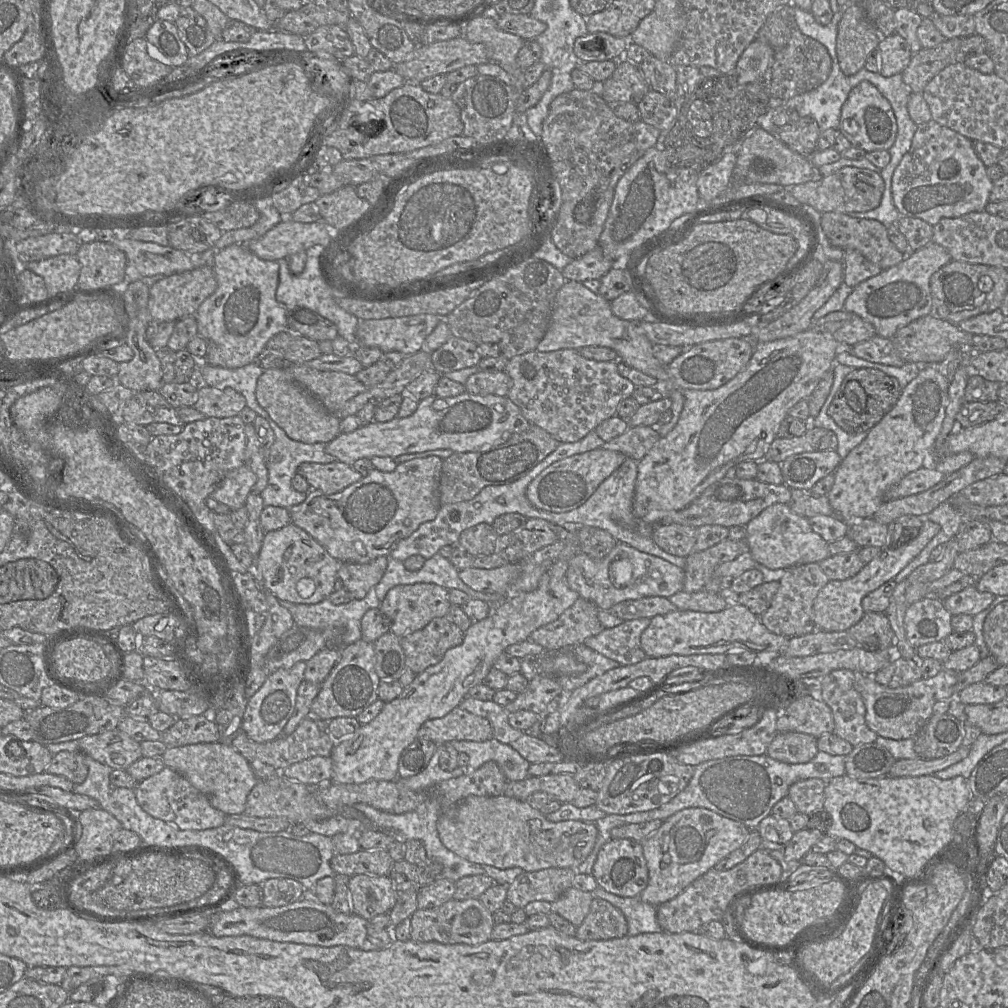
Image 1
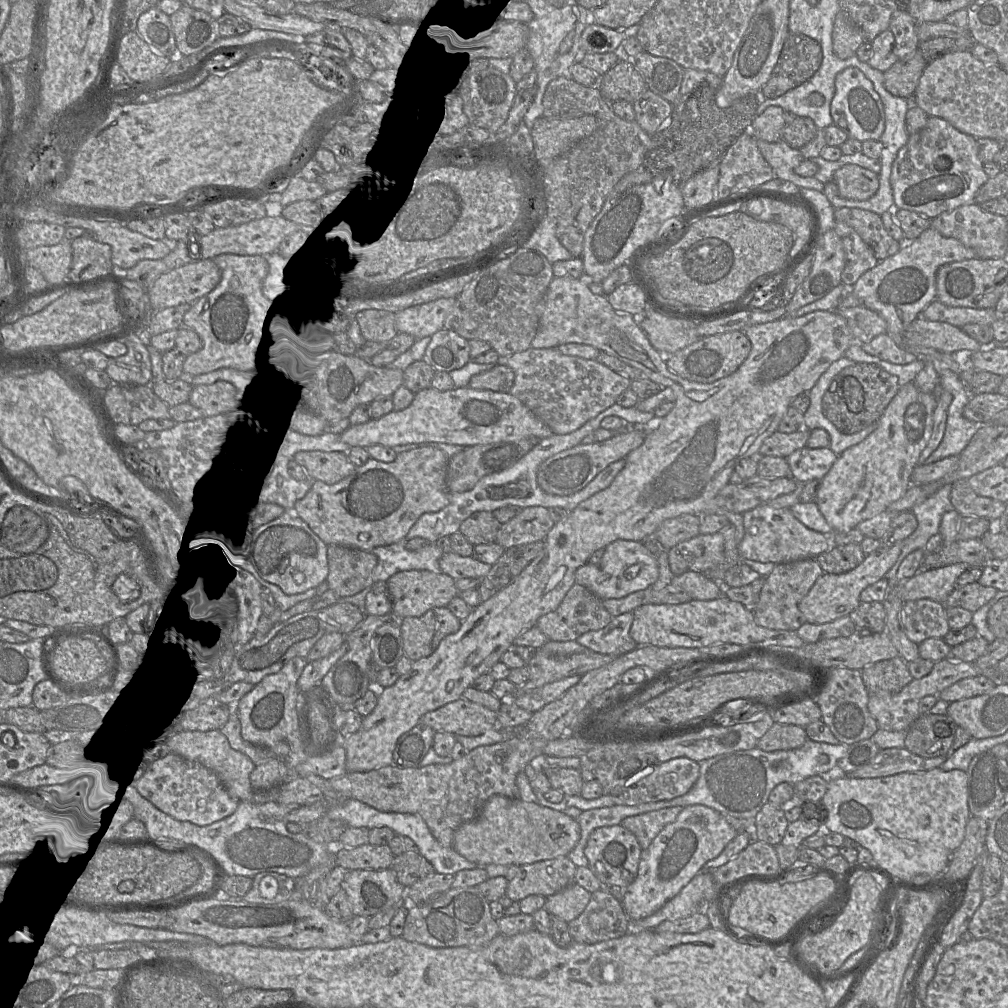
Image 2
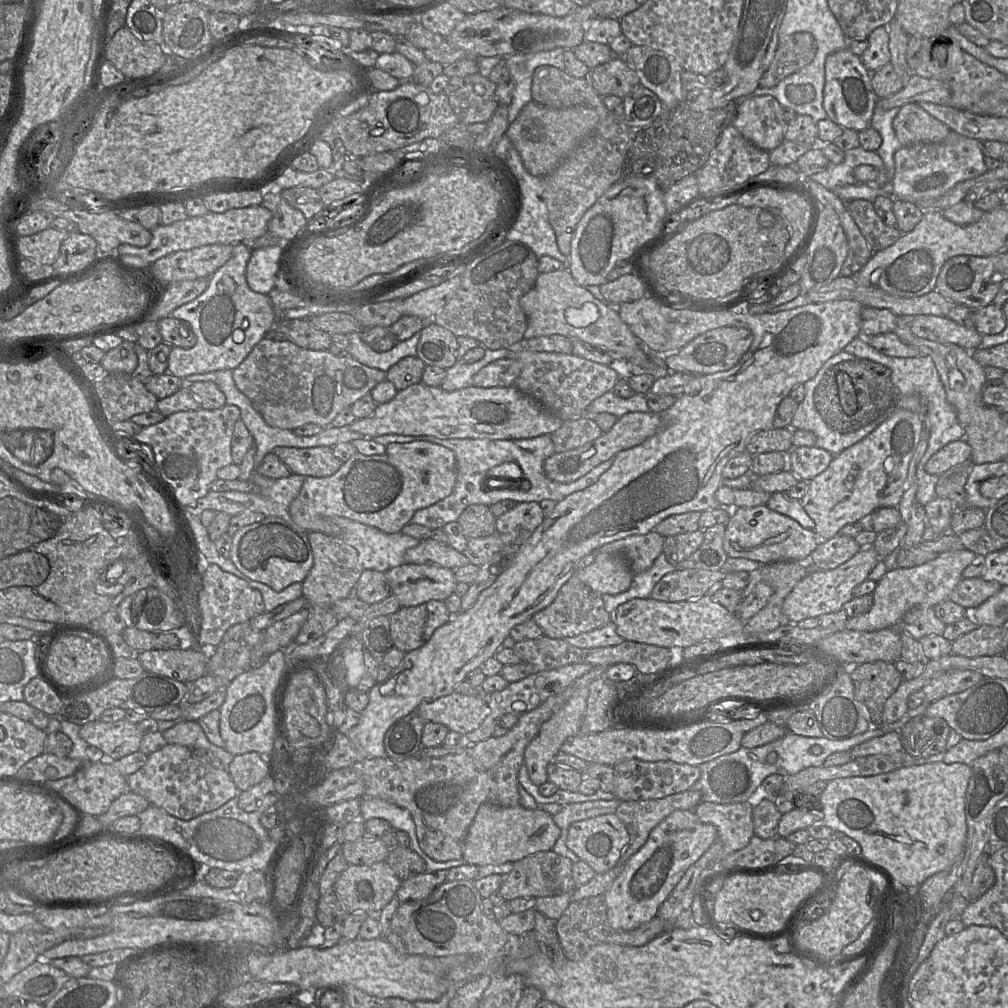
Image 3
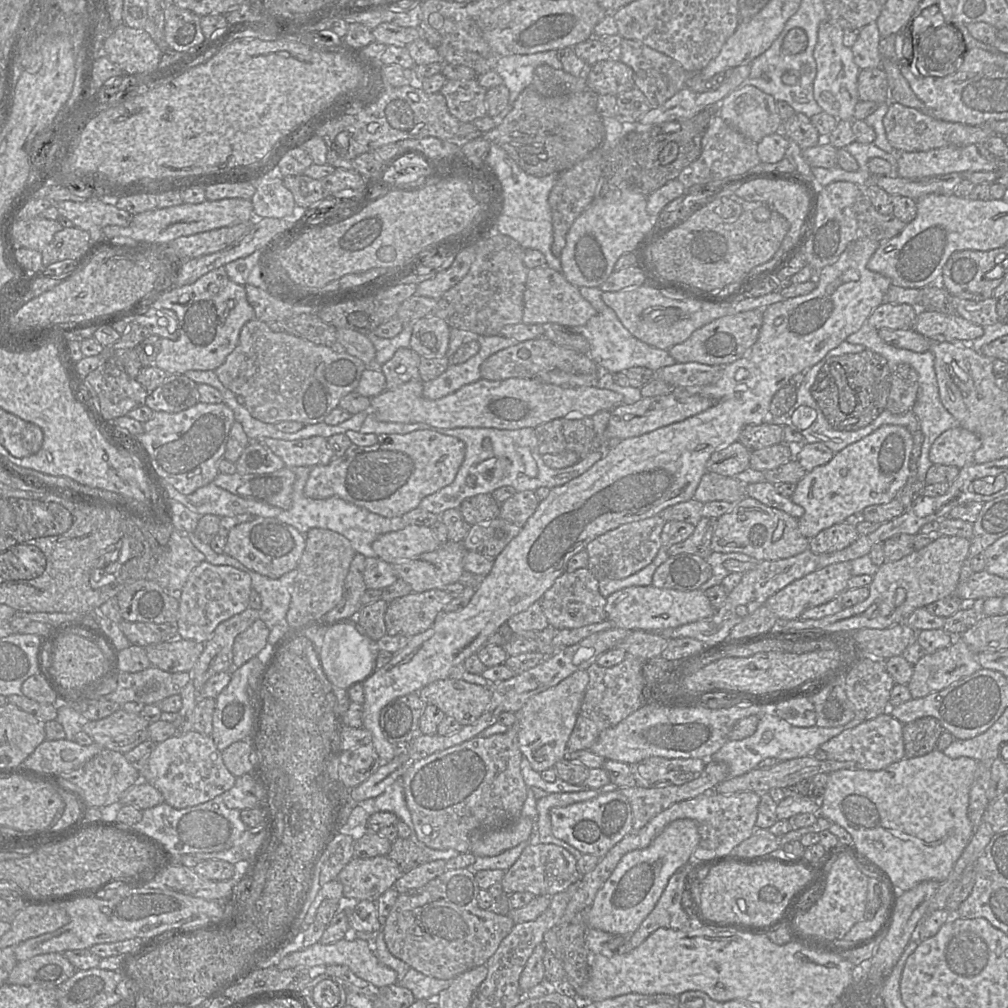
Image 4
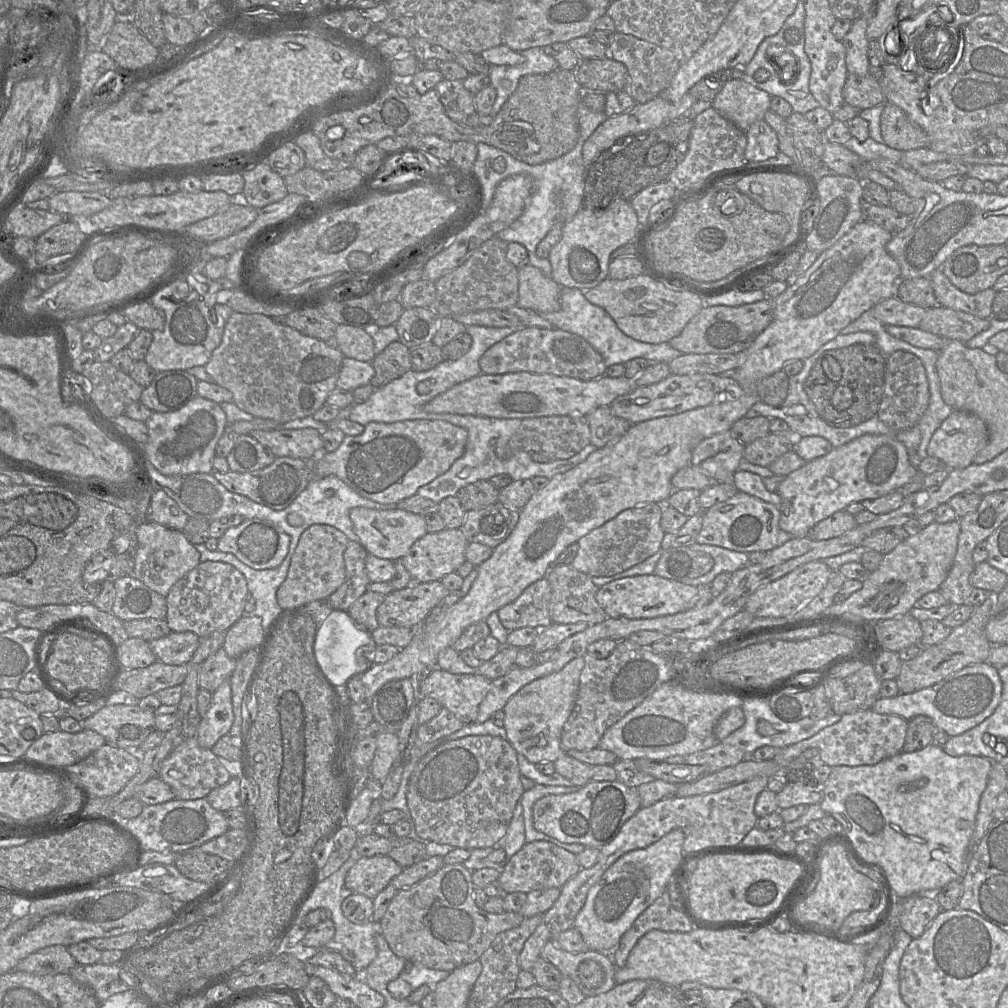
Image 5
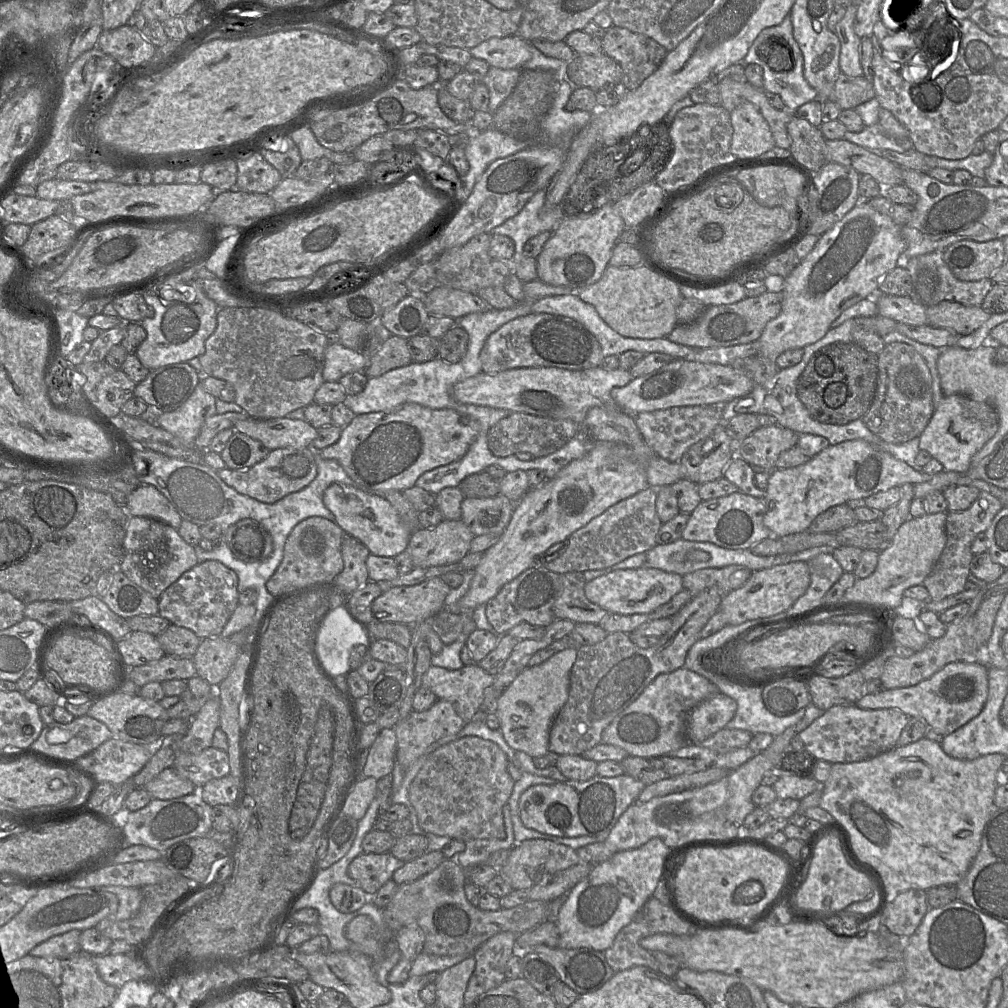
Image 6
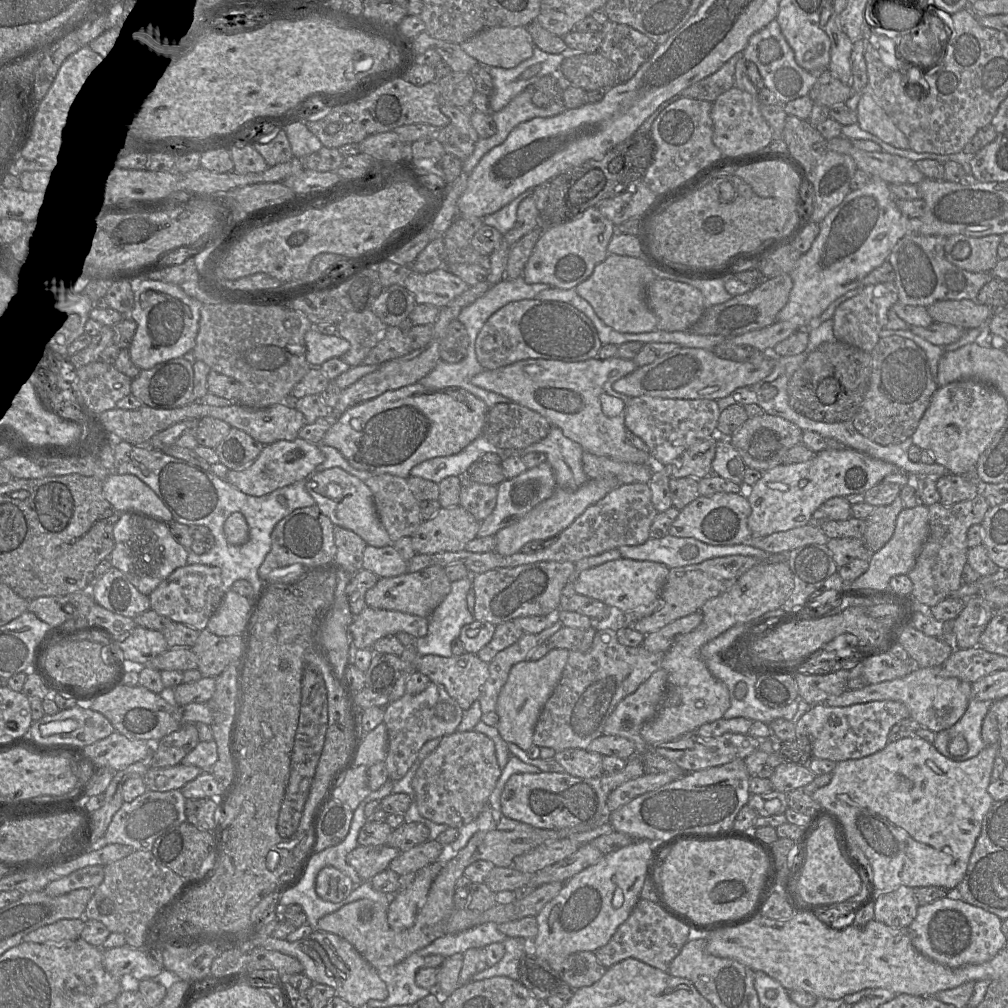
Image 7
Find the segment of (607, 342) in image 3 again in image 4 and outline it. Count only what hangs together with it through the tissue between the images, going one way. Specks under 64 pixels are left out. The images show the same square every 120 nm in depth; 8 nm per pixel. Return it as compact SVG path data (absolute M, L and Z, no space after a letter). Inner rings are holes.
M547 265L528 269L523 297L524 324L556 323L573 328L585 325L594 314L593 306L582 297L577 286L567 281L562 272Z

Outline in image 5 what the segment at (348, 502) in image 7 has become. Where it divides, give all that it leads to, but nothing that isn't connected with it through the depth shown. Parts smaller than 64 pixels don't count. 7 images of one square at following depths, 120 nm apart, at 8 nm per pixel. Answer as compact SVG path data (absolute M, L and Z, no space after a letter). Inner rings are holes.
M355 507L350 511L350 519L359 543L366 549L368 554L381 559L398 560L403 559L411 546L428 531L423 516L396 509L374 509L366 507Z

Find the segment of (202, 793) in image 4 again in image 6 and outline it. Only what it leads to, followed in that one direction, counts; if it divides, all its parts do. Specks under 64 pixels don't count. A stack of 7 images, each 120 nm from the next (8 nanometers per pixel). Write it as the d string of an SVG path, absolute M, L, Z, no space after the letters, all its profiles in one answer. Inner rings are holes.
M208 747L198 754L180 753L175 758L172 768L189 779L196 788L201 788L209 780L230 773L227 752L214 747Z

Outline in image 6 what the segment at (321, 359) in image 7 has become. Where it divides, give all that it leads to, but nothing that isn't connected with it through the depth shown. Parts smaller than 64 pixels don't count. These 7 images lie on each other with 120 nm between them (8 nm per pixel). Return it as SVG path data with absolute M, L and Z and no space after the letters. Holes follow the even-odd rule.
M329 343L325 349L323 379L338 382L350 372L364 372L367 367L367 355L351 350L340 343Z

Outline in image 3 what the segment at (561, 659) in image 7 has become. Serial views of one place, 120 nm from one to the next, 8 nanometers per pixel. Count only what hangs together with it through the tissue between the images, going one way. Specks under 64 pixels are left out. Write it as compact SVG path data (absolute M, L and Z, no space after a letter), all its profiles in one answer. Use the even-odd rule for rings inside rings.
M589 687L577 689L569 700L541 726L537 736L527 745L524 752L524 763L528 769L530 780L539 786L547 782L547 767L560 747L568 738L580 733L580 727L587 707Z

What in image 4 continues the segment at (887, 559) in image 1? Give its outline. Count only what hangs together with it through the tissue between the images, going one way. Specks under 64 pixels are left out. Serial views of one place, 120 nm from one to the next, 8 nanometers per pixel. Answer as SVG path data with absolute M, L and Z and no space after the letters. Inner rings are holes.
M851 561L833 563L793 581L770 596L764 605L777 616L778 620L795 620L804 610L825 604L841 595L848 589L851 577Z

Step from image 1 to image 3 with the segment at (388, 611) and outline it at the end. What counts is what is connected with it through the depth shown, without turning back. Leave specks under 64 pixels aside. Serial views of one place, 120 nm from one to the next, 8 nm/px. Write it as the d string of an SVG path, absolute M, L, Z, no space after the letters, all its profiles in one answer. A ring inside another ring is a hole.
M404 563L391 568L385 575L390 593L397 598L400 607L418 606L430 600L445 601L457 585L454 570L431 564Z

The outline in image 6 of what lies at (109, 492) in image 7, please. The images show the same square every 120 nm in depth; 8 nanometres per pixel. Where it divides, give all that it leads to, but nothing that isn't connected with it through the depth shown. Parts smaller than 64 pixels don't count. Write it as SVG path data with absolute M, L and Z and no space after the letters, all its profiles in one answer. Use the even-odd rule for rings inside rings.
M140 484L128 496L124 505L131 516L148 517L162 521L175 529L181 524L181 517L169 500L153 485Z

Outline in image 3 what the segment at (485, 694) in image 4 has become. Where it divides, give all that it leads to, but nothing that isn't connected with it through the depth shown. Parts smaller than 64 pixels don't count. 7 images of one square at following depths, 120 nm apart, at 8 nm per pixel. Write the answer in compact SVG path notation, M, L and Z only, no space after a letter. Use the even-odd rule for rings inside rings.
M454 691L447 696L421 702L416 711L426 722L443 724L448 730L464 735L481 725L489 714L489 706L484 695L462 695Z

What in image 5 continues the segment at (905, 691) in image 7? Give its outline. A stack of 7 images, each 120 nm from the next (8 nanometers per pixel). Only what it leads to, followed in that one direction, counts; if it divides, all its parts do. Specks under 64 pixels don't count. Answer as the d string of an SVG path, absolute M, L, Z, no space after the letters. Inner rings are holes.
M982 662L967 666L937 684L891 698L879 698L871 710L879 714L897 715L909 721L918 715L932 719L937 729L957 736L991 716L1001 701L1003 685L995 666Z

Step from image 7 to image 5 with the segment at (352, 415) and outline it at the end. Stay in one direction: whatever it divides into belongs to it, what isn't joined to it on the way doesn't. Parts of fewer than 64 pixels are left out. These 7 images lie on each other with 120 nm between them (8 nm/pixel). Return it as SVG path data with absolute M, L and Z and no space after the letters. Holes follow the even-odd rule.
M443 420L372 421L360 435L346 435L336 450L319 454L315 477L334 475L367 499L396 504L445 473L463 455L467 440L466 429Z

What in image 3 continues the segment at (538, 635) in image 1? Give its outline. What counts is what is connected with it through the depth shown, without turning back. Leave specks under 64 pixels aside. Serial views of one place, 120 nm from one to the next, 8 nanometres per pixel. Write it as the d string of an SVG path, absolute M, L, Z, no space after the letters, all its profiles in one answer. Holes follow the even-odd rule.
M573 575L561 587L555 600L536 613L533 620L542 629L544 635L555 639L565 639L602 628L612 622L612 617L605 607L602 594L594 591Z

